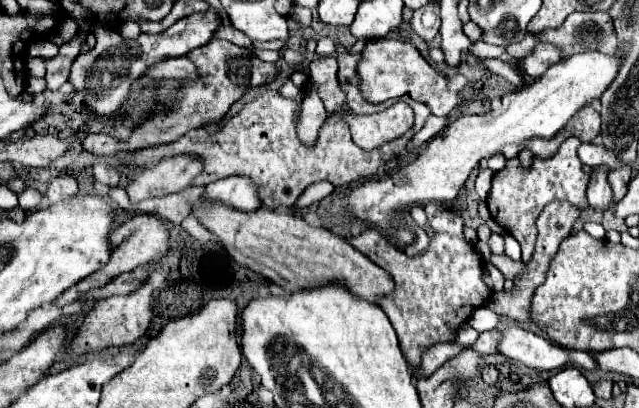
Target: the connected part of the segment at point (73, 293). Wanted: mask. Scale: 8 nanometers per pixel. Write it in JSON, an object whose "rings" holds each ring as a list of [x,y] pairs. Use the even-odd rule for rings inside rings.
{"rings":[[[136,215],[136,217],[132,217],[130,221],[122,223],[120,227],[116,227],[116,229],[112,231],[112,235],[110,235],[110,245],[112,245],[110,261],[108,261],[102,269],[98,269],[96,273],[92,273],[90,277],[82,279],[80,283],[76,283],[76,285],[70,287],[68,291],[64,291],[64,293],[56,299],[56,305],[58,305],[58,307],[64,307],[64,305],[68,305],[68,303],[72,303],[72,301],[78,301],[78,299],[86,293],[86,289],[102,287],[102,285],[106,285],[110,279],[122,275],[122,273],[126,273],[126,271],[134,271],[134,269],[136,269],[138,265],[142,265],[142,263],[150,263],[150,261],[154,261],[154,259],[164,257],[166,251],[168,251],[168,229],[166,229],[166,225],[164,225],[158,217],[152,217],[152,215]]]}

